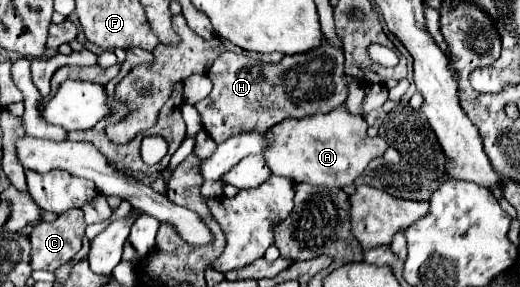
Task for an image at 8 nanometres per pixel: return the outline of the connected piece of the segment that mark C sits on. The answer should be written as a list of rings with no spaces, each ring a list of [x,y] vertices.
[[[81,209],[67,211],[51,223],[35,225],[31,239],[31,267],[55,271],[57,267],[69,263],[81,249],[81,239],[85,235],[85,219]]]

